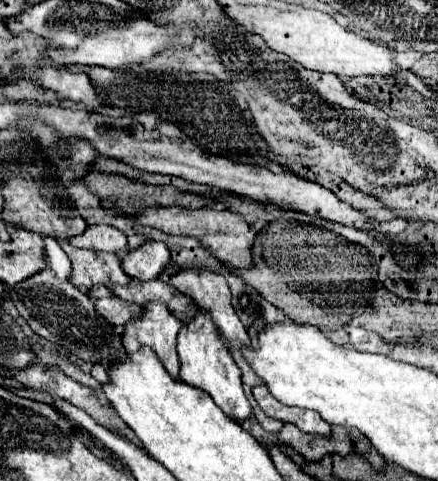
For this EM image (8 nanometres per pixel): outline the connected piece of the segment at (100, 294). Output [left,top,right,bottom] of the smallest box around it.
[87,287,141,325]

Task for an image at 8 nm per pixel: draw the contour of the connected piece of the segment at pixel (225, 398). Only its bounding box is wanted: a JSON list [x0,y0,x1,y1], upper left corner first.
[177,305,251,421]

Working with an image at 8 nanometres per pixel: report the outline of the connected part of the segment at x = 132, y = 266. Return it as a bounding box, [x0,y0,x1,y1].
[121,241,169,281]

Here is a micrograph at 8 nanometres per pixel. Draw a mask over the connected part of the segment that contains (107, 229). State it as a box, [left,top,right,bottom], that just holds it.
[69,225,127,253]

